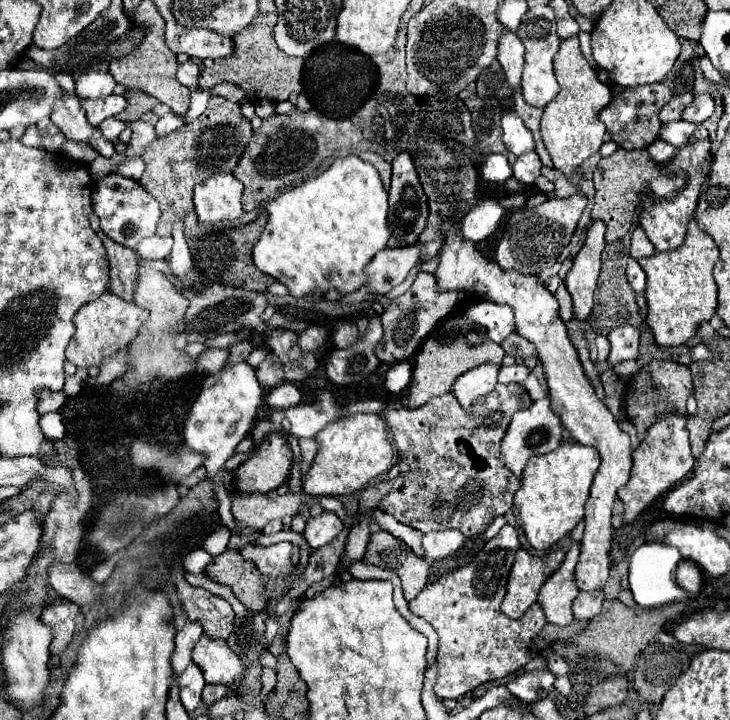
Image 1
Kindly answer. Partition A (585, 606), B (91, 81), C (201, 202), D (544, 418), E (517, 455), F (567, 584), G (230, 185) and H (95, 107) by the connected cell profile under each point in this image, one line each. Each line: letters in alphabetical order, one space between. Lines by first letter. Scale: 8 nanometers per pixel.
A
B
C G
D E
F
H

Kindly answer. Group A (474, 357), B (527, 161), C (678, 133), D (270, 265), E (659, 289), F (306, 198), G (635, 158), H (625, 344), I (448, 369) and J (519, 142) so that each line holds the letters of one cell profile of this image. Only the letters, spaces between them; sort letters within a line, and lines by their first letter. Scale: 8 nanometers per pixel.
A I
B
C
D F
E
G
H
J

